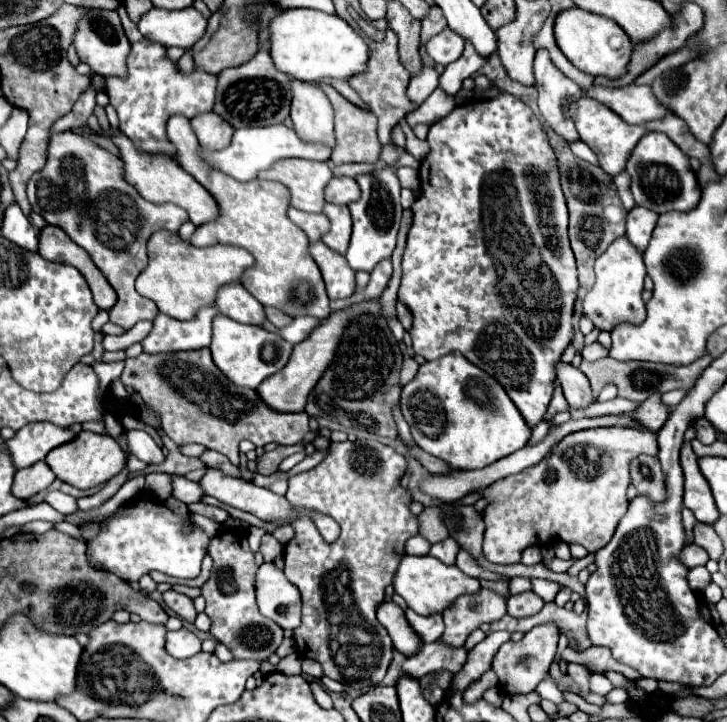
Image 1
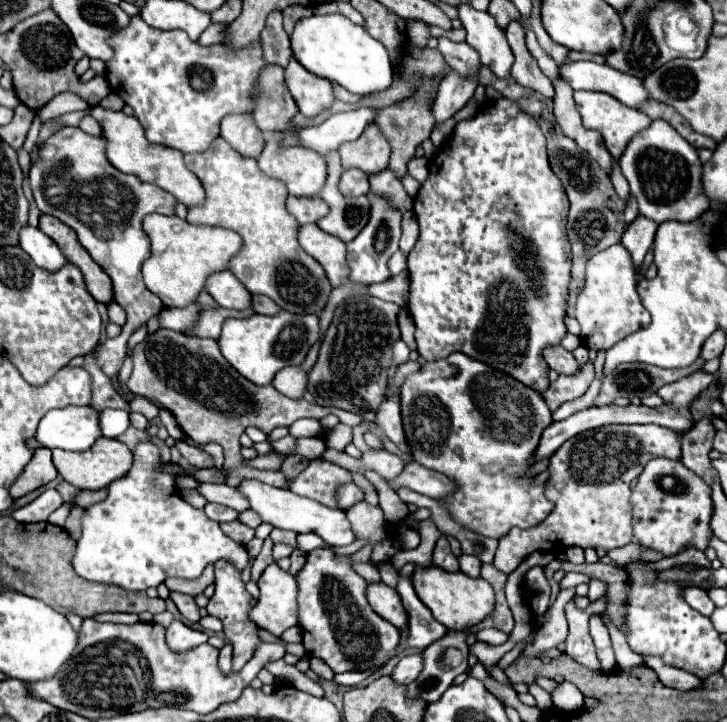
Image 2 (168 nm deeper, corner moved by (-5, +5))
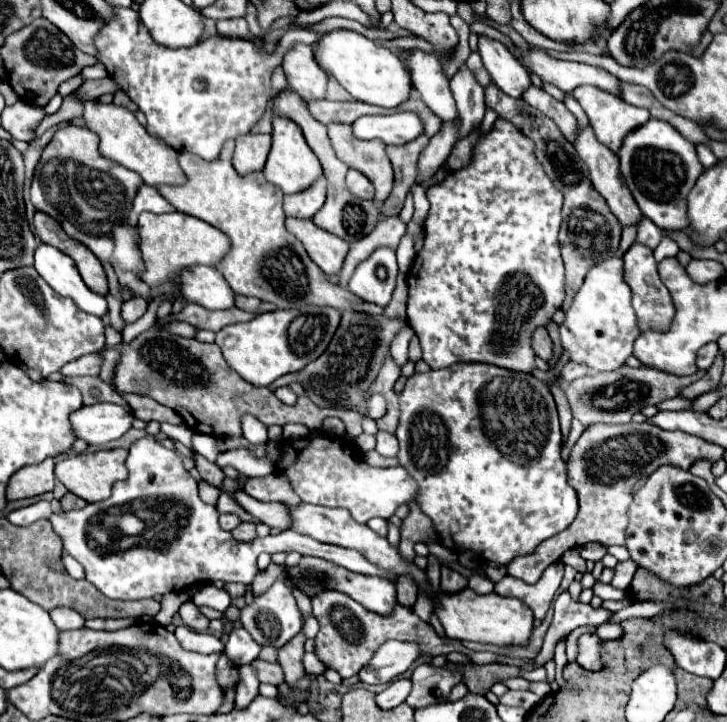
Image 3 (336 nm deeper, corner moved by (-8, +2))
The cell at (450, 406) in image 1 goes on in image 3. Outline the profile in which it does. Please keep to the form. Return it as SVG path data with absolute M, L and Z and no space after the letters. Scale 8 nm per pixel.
M455 363L447 369L437 369L429 373L413 373L405 383L405 395L401 391L399 395L401 403L401 419L397 427L397 439L399 439L399 465L407 469L407 473L419 483L419 495L417 503L421 511L431 517L441 543L449 547L449 539L461 547L461 551L473 551L485 561L497 561L507 565L509 559L515 555L531 553L543 539L549 539L563 531L577 515L577 499L575 491L567 485L567 469L565 461L561 459L561 431L559 431L559 419L557 419L557 407L553 401L553 395L545 383L541 383L537 377L517 371L507 371L495 365L487 363Z

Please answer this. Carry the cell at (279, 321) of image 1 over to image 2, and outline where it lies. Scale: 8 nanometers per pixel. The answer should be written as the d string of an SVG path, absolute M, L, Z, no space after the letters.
M258 294L252 296L252 308L254 308L254 312L258 312L258 314L270 314L270 316L280 312L280 308L276 306L274 300L270 300L268 296L258 296Z

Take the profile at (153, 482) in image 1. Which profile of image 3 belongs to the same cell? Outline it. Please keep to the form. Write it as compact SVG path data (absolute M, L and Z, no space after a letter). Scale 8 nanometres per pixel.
M199 481L199 497L201 497L205 503L209 503L209 505L215 505L215 501L217 501L219 493L221 493L221 491L219 491L217 487L209 485L207 481Z

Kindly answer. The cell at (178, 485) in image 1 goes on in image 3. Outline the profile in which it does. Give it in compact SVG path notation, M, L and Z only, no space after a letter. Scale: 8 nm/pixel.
M235 491L231 495L249 515L253 515L255 519L267 523L269 527L277 527L281 531L289 529L287 527L287 509L281 503L263 503L253 499L251 495L247 495L245 491Z

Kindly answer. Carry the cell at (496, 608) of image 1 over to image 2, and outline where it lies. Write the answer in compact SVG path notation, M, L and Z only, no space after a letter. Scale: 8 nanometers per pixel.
M468 630L448 632L444 638L436 640L422 652L424 668L420 676L406 686L408 698L420 698L424 702L440 700L440 696L452 686L454 678L468 668L466 636Z

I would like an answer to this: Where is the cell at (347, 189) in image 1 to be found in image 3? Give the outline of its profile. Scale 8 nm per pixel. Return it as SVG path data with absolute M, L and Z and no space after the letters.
M349 169L349 173L347 173L347 189L359 199L373 199L373 195L375 195L371 181L355 169Z

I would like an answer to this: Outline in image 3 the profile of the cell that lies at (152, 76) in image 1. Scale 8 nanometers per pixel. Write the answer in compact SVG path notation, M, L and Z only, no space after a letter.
M113 9L117 17L95 35L95 47L99 49L99 61L107 67L109 77L119 85L123 93L129 95L133 103L145 113L147 117L147 133L157 137L159 141L167 143L169 147L177 151L189 151L199 155L205 161L213 161L219 157L219 151L227 139L235 139L237 135L249 133L253 125L263 117L269 99L273 97L271 87L271 73L277 65L281 65L281 59L289 47L295 43L317 43L315 33L311 31L289 31L275 47L273 53L267 53L265 47L257 47L251 41L241 39L225 39L219 35L205 37L195 47L179 47L169 49L153 41L149 29L141 23L137 11L133 9Z

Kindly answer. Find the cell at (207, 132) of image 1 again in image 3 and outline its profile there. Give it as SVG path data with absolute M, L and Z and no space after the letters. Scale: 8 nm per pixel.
M239 135L235 137L235 155L233 155L233 167L241 173L253 173L263 169L267 161L267 153L271 149L271 135Z

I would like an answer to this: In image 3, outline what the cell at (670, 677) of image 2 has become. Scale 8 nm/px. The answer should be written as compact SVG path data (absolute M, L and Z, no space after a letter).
M604 623L596 629L596 634L603 640L614 640L623 635L620 624Z

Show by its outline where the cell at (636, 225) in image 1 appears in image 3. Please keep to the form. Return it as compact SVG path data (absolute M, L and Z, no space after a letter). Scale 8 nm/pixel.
M633 243L627 249L627 253L623 255L623 261L625 261L625 281L633 293L633 307L639 317L641 331L647 331L647 329L667 331L671 317L673 317L673 303L671 303L671 297L657 275L657 263L653 259L653 251L643 243Z

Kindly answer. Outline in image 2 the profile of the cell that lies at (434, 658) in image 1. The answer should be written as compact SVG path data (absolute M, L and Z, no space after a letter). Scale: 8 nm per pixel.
M412 654L412 656L404 656L394 672L390 674L390 678L400 684L400 686L408 686L412 680L416 680L416 676L422 672L422 656L420 654Z

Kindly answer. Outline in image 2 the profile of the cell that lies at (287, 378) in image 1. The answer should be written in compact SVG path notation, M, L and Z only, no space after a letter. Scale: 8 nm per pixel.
M300 366L284 368L272 380L272 386L288 398L302 398L304 390L306 390L306 384L308 384L308 376Z

